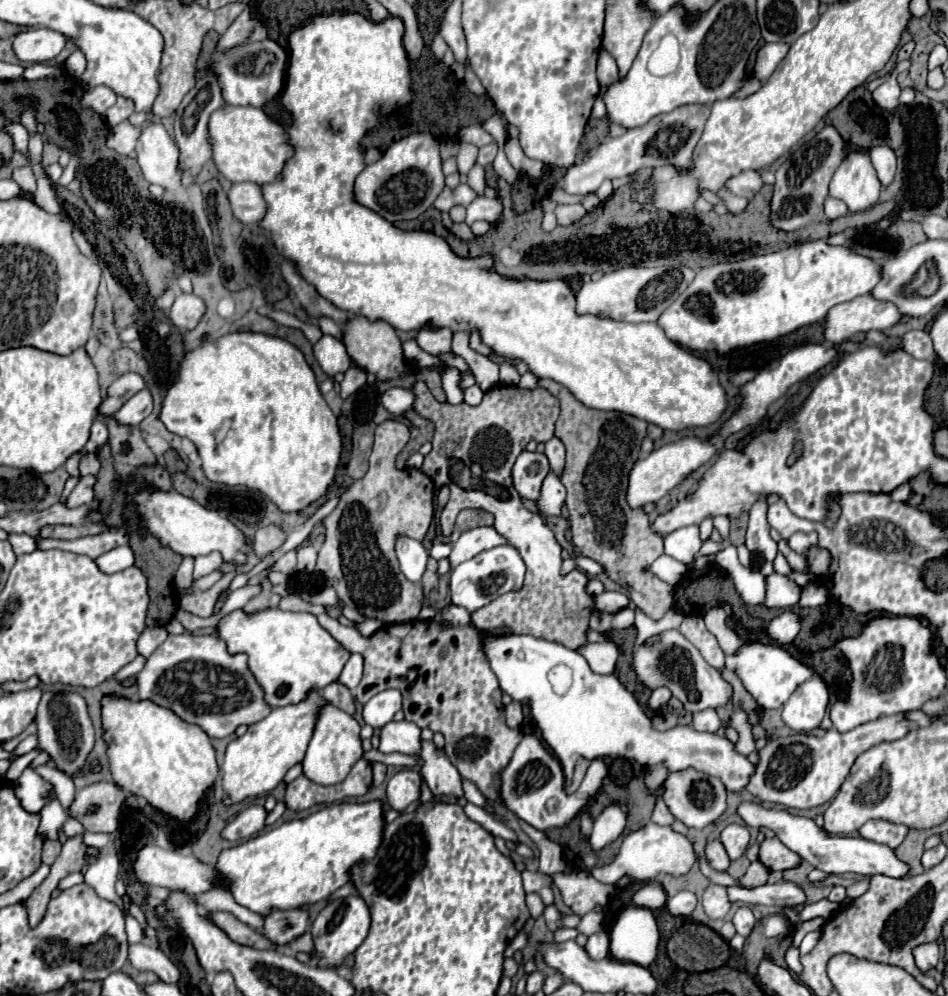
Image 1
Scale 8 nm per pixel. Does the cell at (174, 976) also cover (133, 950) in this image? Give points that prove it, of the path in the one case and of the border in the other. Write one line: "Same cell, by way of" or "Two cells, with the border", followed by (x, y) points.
Same cell, by way of (164, 963)

